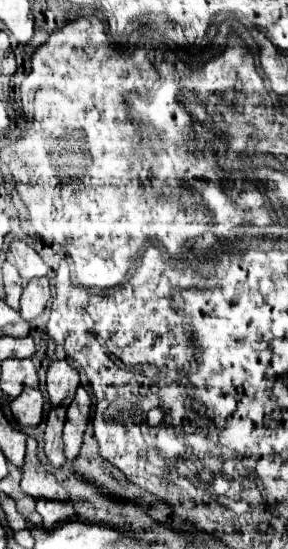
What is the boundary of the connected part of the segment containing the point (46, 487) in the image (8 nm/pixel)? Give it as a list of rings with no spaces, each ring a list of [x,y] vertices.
[[[29,446],[29,456],[25,458],[25,466],[21,468],[23,472],[23,480],[21,480],[21,488],[25,494],[33,496],[33,498],[47,498],[47,500],[69,500],[67,498],[67,490],[55,480],[53,474],[49,474],[43,464],[39,462],[35,450],[35,446]]]

